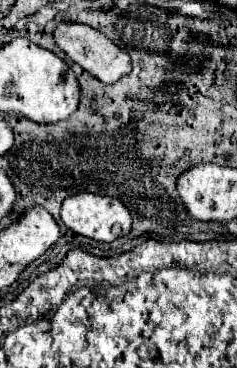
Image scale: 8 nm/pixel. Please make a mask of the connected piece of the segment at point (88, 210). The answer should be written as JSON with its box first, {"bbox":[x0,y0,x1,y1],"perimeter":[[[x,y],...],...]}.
{"bbox":[60,192,132,242],"perimeter":[[[80,192],[76,196],[66,198],[64,204],[62,204],[60,218],[72,232],[94,238],[98,242],[112,242],[112,240],[128,234],[130,224],[132,224],[132,216],[130,216],[128,208],[120,200],[100,196],[100,194],[92,194],[92,192]]]}

